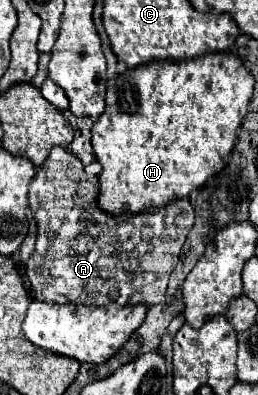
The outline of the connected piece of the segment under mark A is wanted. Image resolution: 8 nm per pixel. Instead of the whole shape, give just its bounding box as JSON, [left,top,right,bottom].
[27,148,171,304]

